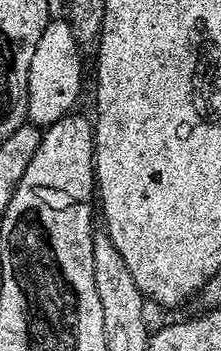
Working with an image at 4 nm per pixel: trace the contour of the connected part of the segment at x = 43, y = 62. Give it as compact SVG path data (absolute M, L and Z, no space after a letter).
M53 18L49 25L39 34L39 46L35 46L35 54L31 57L31 70L27 70L27 120L30 124L48 126L59 122L59 118L70 115L81 96L81 52L68 19Z

